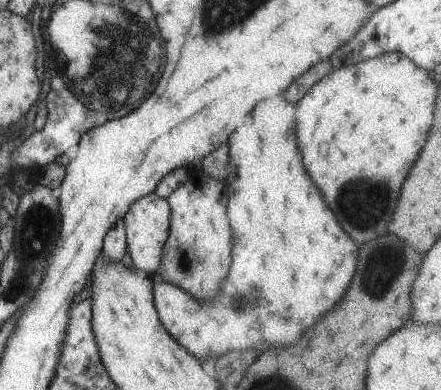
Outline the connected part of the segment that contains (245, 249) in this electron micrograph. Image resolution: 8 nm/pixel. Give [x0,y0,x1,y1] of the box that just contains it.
[153,95,356,361]

